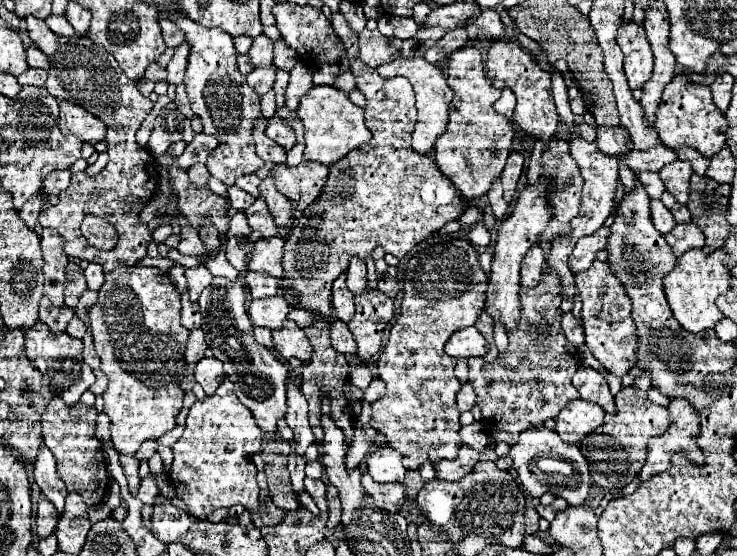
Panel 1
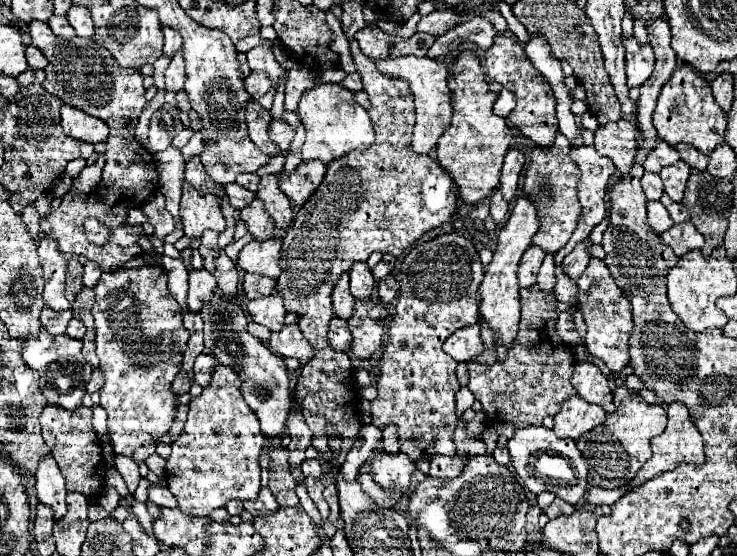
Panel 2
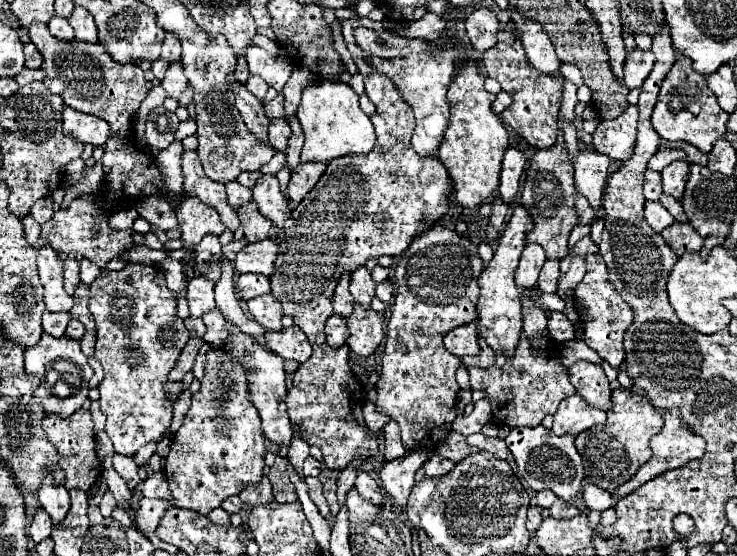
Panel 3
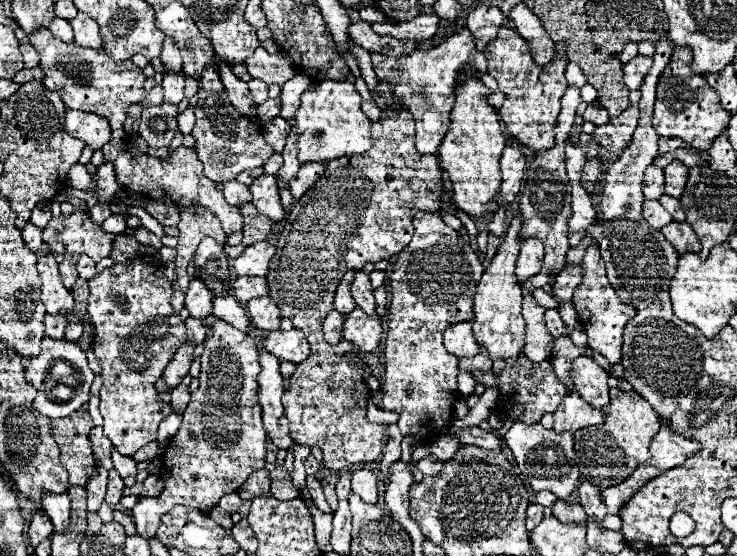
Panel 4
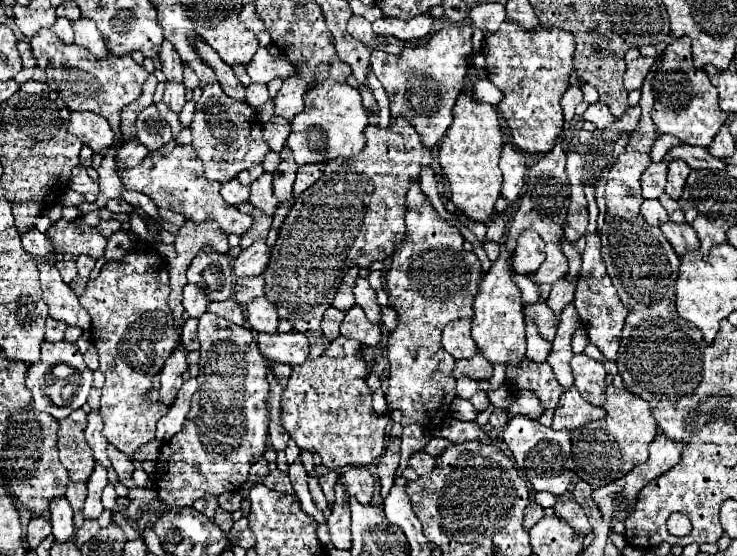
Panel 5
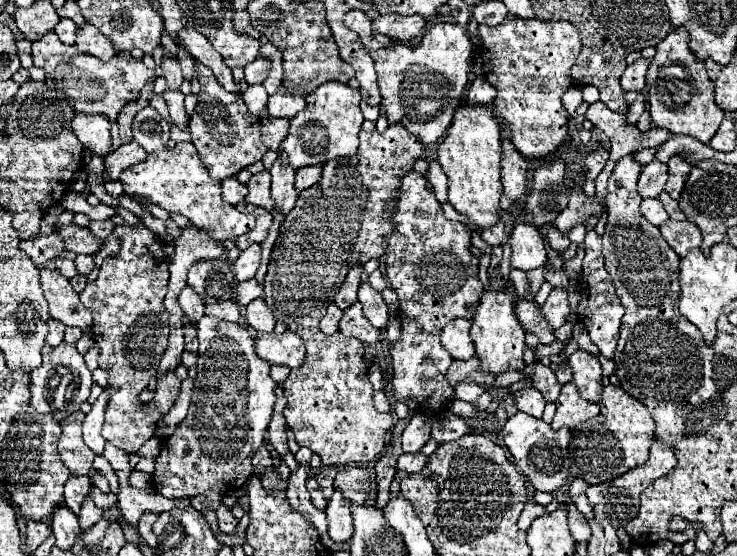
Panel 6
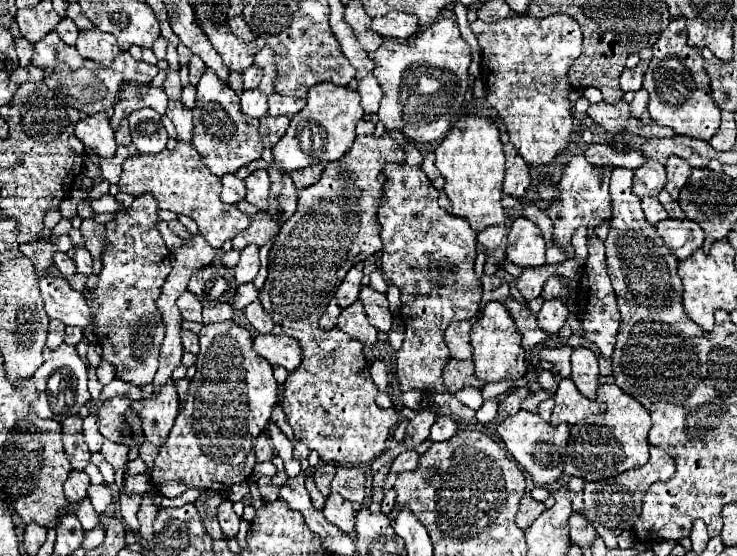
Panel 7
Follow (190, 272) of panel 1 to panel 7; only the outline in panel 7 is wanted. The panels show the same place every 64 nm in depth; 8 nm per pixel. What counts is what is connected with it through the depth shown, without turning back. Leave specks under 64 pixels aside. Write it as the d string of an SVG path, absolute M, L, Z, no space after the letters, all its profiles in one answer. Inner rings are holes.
M184 292L184 294L178 298L178 308L180 308L182 320L202 322L202 306L200 306L198 298L192 296L190 292Z

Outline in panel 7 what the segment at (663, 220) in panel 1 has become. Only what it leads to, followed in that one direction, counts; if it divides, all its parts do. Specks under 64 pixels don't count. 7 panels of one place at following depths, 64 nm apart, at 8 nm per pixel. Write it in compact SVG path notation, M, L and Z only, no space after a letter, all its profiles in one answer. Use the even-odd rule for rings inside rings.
M642 198L642 210L644 210L646 220L648 220L650 224L656 224L656 222L668 218L668 214L666 214L666 210L662 208L662 204L658 202L658 198Z

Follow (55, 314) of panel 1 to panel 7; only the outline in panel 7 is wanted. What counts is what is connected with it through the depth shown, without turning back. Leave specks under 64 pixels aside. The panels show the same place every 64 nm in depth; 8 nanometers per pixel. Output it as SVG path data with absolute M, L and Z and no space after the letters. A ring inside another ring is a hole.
M50 320L50 330L48 330L48 342L46 346L52 350L52 348L58 348L62 342L64 342L64 324L60 324L60 320Z

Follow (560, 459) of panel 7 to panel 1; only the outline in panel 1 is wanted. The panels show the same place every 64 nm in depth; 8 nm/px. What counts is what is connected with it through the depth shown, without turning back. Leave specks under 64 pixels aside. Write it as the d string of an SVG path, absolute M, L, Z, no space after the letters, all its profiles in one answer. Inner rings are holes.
M544 426L522 432L516 446L510 446L510 456L514 460L514 470L518 472L530 496L538 498L544 492L552 492L554 496L564 498L570 506L580 506L586 500L592 486L588 462L578 446L564 444L556 432ZM554 476L564 476L564 478L554 478Z

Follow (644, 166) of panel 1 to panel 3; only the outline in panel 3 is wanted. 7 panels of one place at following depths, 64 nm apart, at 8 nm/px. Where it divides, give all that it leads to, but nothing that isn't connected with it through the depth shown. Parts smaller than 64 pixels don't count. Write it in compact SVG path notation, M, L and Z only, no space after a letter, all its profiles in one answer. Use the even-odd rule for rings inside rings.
M660 148L660 150L652 156L652 160L648 162L648 168L660 172L664 166L668 166L668 164L674 162L674 160L684 160L684 162L688 162L688 156L686 156L684 150L668 150L668 148Z

